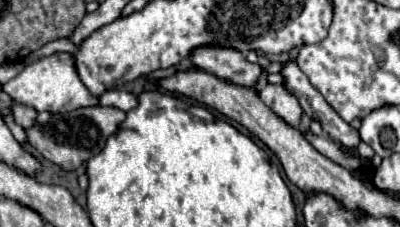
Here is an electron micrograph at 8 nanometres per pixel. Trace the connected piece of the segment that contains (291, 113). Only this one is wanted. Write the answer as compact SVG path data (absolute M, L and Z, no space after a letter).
M267 84L259 90L261 100L269 110L273 110L279 118L283 118L289 126L297 126L301 122L303 110L295 96L291 96L281 84Z

